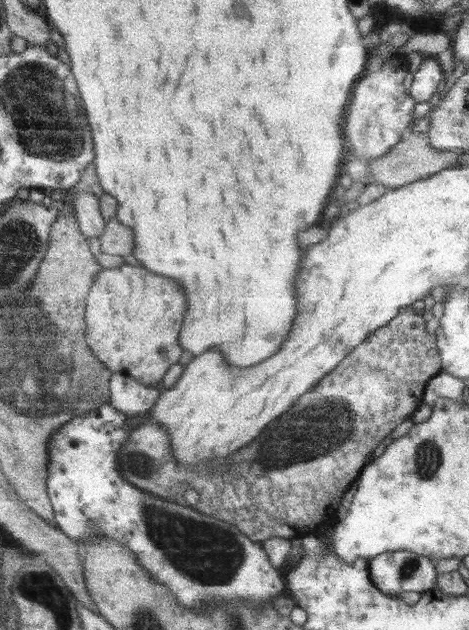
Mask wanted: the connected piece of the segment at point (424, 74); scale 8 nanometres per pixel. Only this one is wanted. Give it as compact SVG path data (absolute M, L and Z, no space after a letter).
M432 57L422 61L416 73L413 74L413 81L408 93L418 102L432 99L436 93L440 81L447 77L447 61L445 58Z

